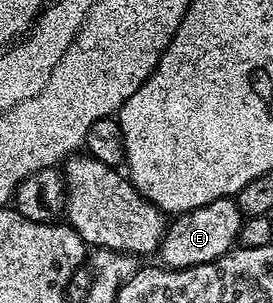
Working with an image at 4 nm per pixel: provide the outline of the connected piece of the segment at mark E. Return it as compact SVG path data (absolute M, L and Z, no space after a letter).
M226 198L207 202L207 206L199 206L190 212L182 212L176 217L177 220L168 225L165 230L165 237L161 239L159 249L160 263L166 268L190 268L200 264L215 264L219 257L226 256L233 251L241 235L241 225L243 223L243 213L241 207L237 205L236 199Z

